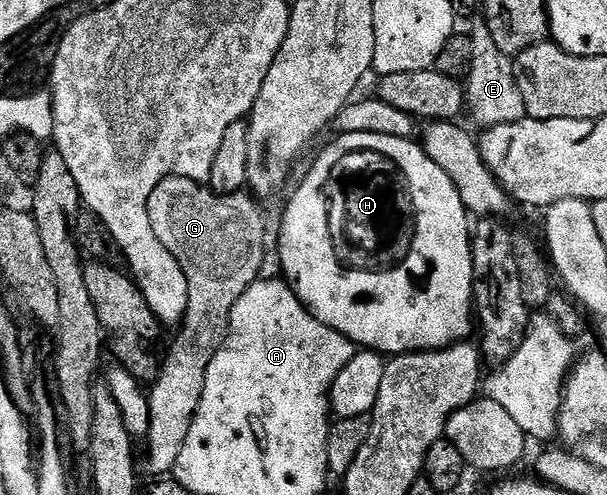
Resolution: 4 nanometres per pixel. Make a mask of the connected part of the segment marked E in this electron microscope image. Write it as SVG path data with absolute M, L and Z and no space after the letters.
M478 22L474 29L469 29L468 35L472 41L472 70L464 81L468 116L483 124L486 130L525 119L524 94L520 94L520 86L516 82L513 59L496 46L496 38L492 38L485 22Z

